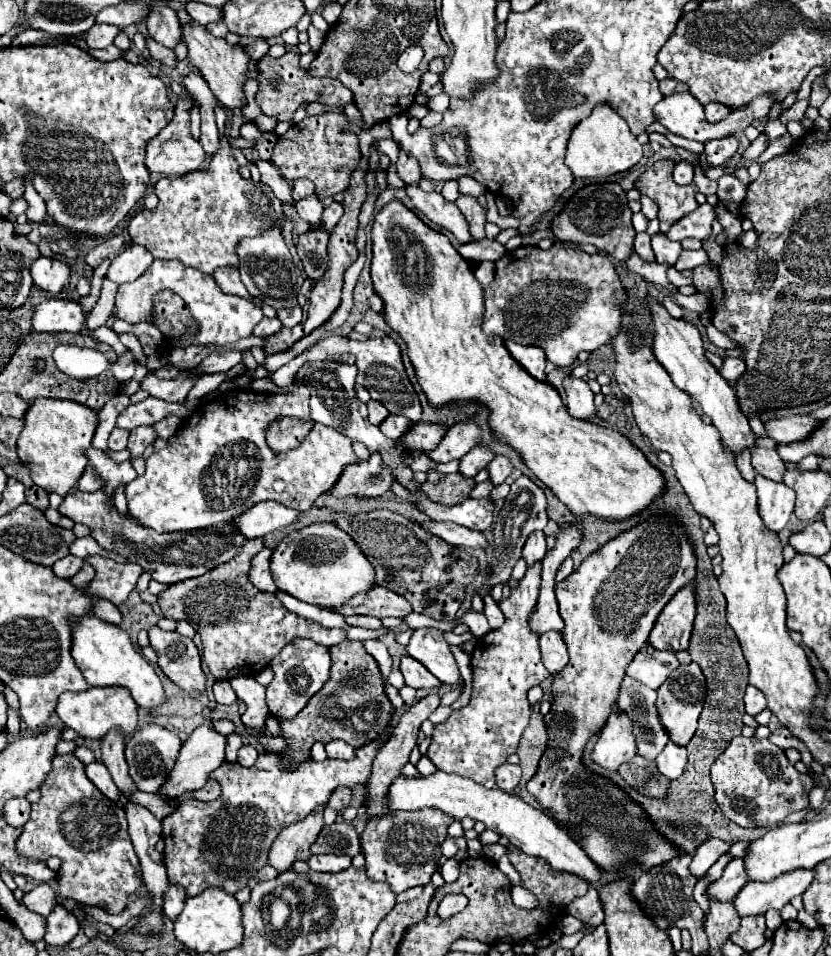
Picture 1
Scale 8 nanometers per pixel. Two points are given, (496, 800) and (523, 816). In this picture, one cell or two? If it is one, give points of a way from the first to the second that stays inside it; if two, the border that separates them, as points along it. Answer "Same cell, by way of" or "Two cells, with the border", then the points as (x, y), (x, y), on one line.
Same cell, by way of (509, 812)

